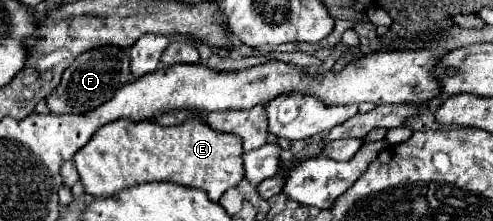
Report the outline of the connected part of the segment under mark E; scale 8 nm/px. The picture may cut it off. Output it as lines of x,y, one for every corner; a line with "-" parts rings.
198,119
176,127
162,127
150,121
114,121
94,133
74,155
74,163
84,191
94,197
114,197
122,189
148,181
172,181
204,189
212,201
218,201
226,189
236,187
244,179
240,157
240,137
216,133
208,123

